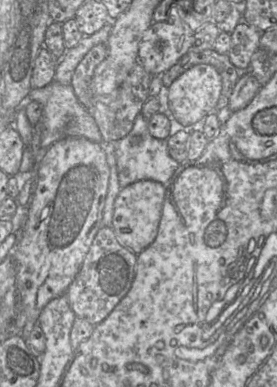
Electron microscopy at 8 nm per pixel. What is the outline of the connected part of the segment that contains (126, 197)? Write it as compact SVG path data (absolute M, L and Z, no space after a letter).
M140 180L122 188L114 203L112 228L118 240L135 254L140 254L155 240L162 216L166 185Z

